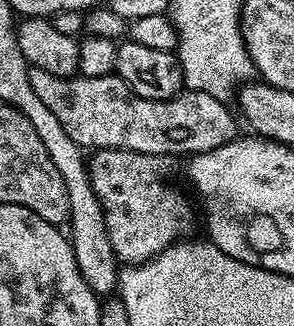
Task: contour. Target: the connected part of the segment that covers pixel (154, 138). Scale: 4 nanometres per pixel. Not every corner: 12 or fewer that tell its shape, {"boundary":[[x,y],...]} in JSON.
{"boundary":[[31,68],[83,150],[186,157],[241,132],[224,101],[138,96],[114,74]]}

